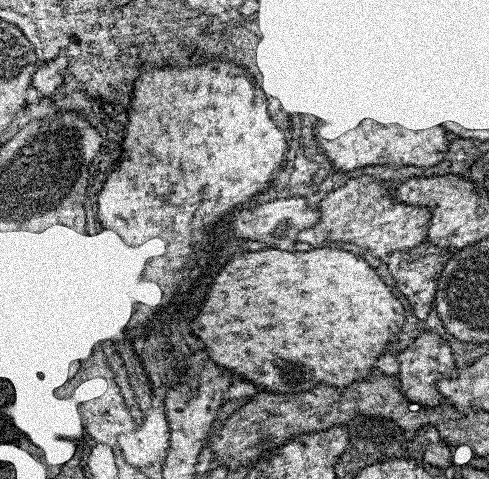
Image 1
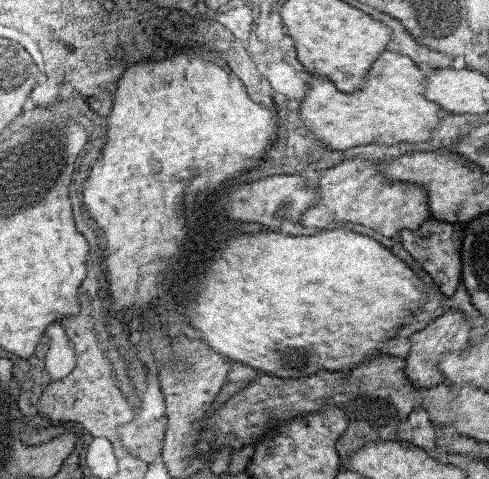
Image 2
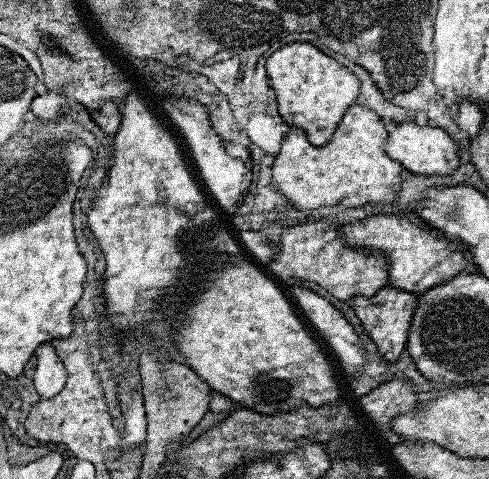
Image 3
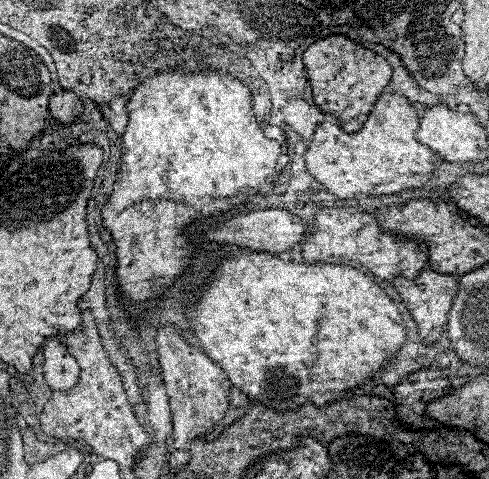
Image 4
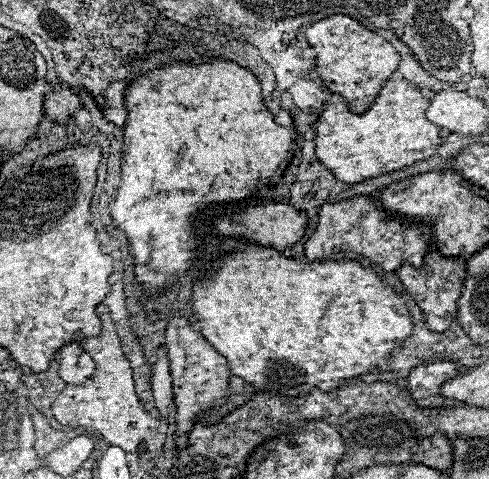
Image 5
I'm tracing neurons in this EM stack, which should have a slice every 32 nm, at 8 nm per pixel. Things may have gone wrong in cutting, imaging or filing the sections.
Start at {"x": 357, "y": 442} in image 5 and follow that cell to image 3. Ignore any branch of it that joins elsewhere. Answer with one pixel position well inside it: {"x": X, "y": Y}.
{"x": 356, "y": 456}

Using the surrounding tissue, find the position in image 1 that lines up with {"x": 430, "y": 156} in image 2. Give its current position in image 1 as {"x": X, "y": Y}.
{"x": 439, "y": 179}

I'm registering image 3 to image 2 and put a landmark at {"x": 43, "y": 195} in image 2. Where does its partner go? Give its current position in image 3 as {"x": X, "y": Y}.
{"x": 46, "y": 212}

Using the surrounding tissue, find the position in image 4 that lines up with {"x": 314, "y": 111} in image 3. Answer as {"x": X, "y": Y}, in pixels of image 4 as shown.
{"x": 348, "y": 101}

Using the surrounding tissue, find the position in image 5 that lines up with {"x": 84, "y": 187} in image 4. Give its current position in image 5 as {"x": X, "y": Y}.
{"x": 84, "y": 188}

